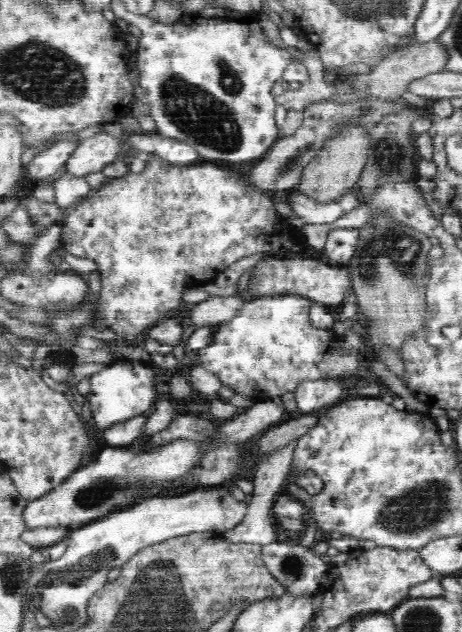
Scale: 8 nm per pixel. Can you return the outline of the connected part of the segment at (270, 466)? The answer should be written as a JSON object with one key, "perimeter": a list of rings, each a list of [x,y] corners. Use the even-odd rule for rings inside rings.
{"perimeter":[[[291,441],[287,447],[271,453],[269,457],[260,460],[256,465],[257,471],[254,471],[254,492],[247,502],[248,508],[243,521],[229,531],[221,532],[221,537],[231,543],[256,543],[257,545],[267,545],[276,541],[277,536],[281,535],[275,523],[272,513],[272,507],[279,494],[284,492],[285,484],[292,465],[294,449],[297,447],[297,441]]]}

